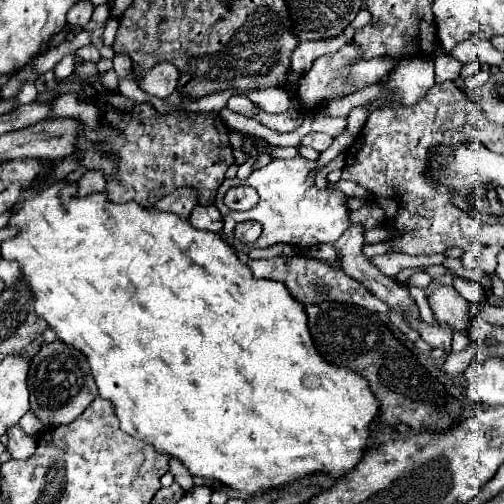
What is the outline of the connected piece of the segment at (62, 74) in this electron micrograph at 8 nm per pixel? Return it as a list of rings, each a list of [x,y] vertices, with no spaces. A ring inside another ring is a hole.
[[[66,54],[56,66],[54,66],[54,74],[56,74],[56,78],[66,78],[66,76],[70,76],[72,72],[74,72],[74,64],[76,64],[76,54]]]

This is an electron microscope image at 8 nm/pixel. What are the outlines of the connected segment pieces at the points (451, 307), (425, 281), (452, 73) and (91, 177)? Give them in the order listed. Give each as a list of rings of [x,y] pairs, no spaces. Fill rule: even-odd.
[[[438,286],[428,296],[428,302],[430,302],[430,308],[434,310],[436,320],[446,322],[458,330],[470,328],[468,302],[452,286]]]
[[[418,271],[407,280],[407,286],[426,289],[432,280],[432,277],[426,271]]]
[[[440,54],[434,58],[434,64],[436,64],[436,82],[442,84],[446,80],[456,80],[460,76],[460,70],[462,70],[462,62],[448,56],[448,54]]]
[[[88,170],[82,178],[80,178],[80,190],[78,194],[90,194],[90,192],[102,192],[106,188],[106,176],[104,172],[96,172],[96,170]]]

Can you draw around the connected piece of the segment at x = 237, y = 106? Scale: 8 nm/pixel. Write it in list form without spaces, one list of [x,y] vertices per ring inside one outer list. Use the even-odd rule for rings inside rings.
[[[232,96],[232,98],[228,100],[226,108],[230,108],[232,112],[242,114],[242,116],[246,116],[246,118],[258,118],[258,116],[264,112],[258,104],[254,104],[254,102],[248,100],[246,96]]]

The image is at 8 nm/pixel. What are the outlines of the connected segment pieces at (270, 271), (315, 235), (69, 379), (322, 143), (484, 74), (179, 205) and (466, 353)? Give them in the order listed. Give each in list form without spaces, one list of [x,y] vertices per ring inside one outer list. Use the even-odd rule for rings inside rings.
[[[292,256],[288,260],[282,258],[270,258],[270,260],[250,260],[248,266],[252,268],[256,278],[268,278],[268,280],[280,280],[286,284],[290,296],[298,300],[300,304],[318,304],[324,300],[336,300],[336,302],[350,302],[362,308],[368,308],[370,312],[388,312],[388,306],[372,296],[358,280],[346,276],[342,270],[328,266],[320,260],[308,260],[304,256]]]
[[[272,158],[268,166],[262,166],[258,170],[254,170],[250,174],[250,186],[260,194],[260,202],[256,208],[252,208],[250,212],[236,212],[224,206],[222,198],[226,194],[228,188],[236,186],[236,184],[244,184],[244,180],[238,178],[226,178],[224,184],[220,184],[214,206],[220,210],[222,218],[224,218],[224,238],[226,242],[234,248],[234,250],[242,250],[242,252],[250,252],[252,248],[270,248],[274,244],[292,244],[292,246],[300,246],[300,248],[310,248],[316,244],[326,244],[326,242],[336,242],[344,230],[350,226],[348,222],[348,208],[342,202],[342,192],[340,190],[318,190],[316,186],[306,182],[306,174],[316,166],[316,162],[310,162],[306,158],[292,158],[292,160],[280,160],[280,158]],[[244,220],[256,220],[262,224],[262,234],[260,238],[250,246],[250,244],[242,244],[238,240],[234,240],[232,230],[236,226],[236,222],[244,222]]]
[[[60,340],[52,344],[44,344],[42,350],[30,360],[26,384],[30,390],[30,410],[42,420],[44,428],[56,428],[62,424],[70,424],[98,396],[98,388],[90,374],[86,356],[78,352],[76,348],[66,346]]]
[[[308,134],[308,136],[304,136],[302,142],[300,142],[300,146],[314,148],[316,152],[326,150],[330,144],[332,144],[332,136],[328,136],[328,134]]]
[[[480,70],[475,75],[465,79],[466,88],[468,88],[468,90],[480,88],[483,84],[485,84],[488,81],[489,78],[490,78],[489,71]]]
[[[176,188],[176,192],[158,200],[154,206],[164,212],[174,212],[180,218],[188,218],[192,208],[196,206],[196,190],[194,188]]]
[[[472,342],[472,344],[468,346],[468,350],[462,350],[462,352],[458,352],[458,354],[450,352],[448,358],[446,358],[446,362],[444,362],[444,366],[442,366],[444,374],[448,374],[448,376],[464,374],[464,372],[468,370],[468,366],[476,360],[476,354],[478,354],[478,344],[476,344],[476,342]]]

